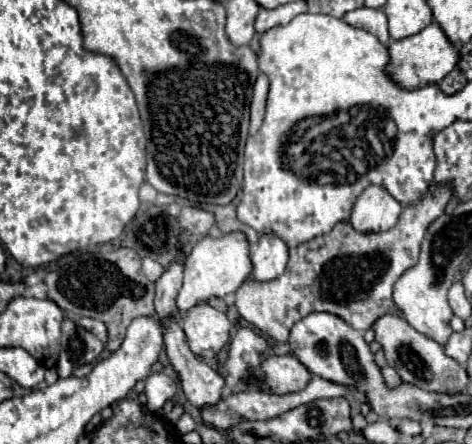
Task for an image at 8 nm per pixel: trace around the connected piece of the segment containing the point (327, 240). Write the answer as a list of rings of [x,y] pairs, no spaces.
[[[440,183],[434,191],[426,191],[422,201],[406,205],[390,231],[358,233],[348,221],[342,221],[330,233],[290,249],[288,267],[274,281],[248,279],[238,287],[238,313],[250,325],[282,343],[288,339],[290,327],[312,311],[334,313],[358,331],[370,329],[374,321],[386,313],[402,315],[392,301],[392,287],[398,277],[418,261],[426,229],[444,213],[452,197],[454,191],[450,183]]]

